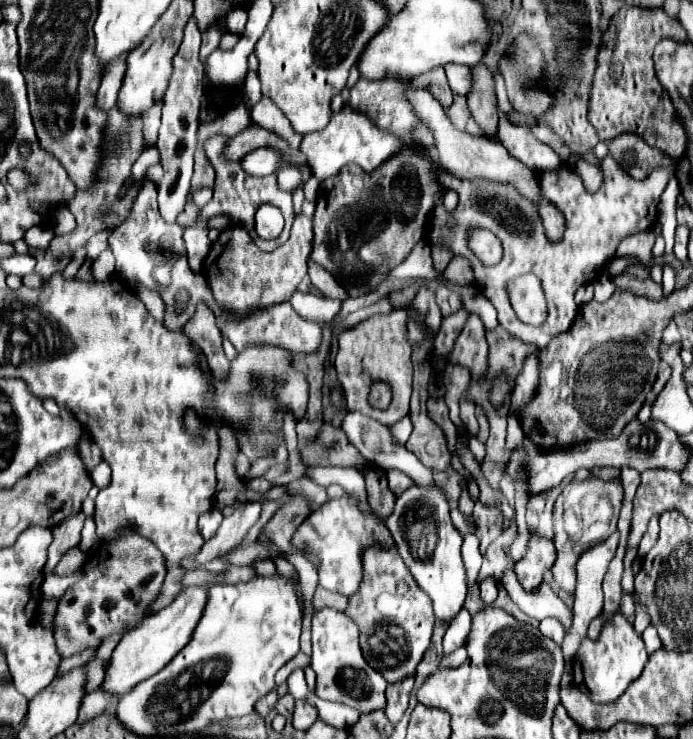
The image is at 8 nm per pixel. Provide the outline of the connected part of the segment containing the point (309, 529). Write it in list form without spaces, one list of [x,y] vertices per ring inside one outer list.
[[[353,496],[331,500],[323,504],[319,510],[315,510],[295,532],[293,542],[299,550],[305,550],[307,546],[317,552],[319,556],[319,586],[323,586],[329,592],[337,592],[343,596],[351,596],[359,588],[359,580],[363,578],[361,572],[361,554],[363,546],[367,544],[393,544],[387,528],[375,518],[365,516],[357,510],[357,500]]]

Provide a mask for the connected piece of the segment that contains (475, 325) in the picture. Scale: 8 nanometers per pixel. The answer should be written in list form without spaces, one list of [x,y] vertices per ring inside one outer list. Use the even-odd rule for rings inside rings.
[[[471,314],[462,331],[449,360],[453,364],[469,368],[473,378],[481,378],[487,370],[487,354],[489,354],[489,346],[483,338],[486,337],[484,324],[477,314]]]

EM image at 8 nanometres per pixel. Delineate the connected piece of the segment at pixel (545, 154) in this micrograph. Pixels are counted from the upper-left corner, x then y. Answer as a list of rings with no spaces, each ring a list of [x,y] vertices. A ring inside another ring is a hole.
[[[497,108],[499,114],[499,142],[507,148],[507,152],[523,162],[525,166],[541,172],[541,170],[555,170],[563,160],[545,144],[541,144],[525,126],[513,124],[505,112]]]

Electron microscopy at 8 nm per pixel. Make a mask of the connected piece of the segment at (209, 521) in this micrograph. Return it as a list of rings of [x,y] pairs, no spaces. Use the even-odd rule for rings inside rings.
[[[211,508],[209,512],[205,512],[205,514],[199,518],[197,530],[199,530],[199,534],[201,534],[205,540],[209,540],[211,536],[215,536],[215,532],[217,532],[217,528],[219,528],[221,522],[223,522],[223,514],[221,514],[221,510]]]

